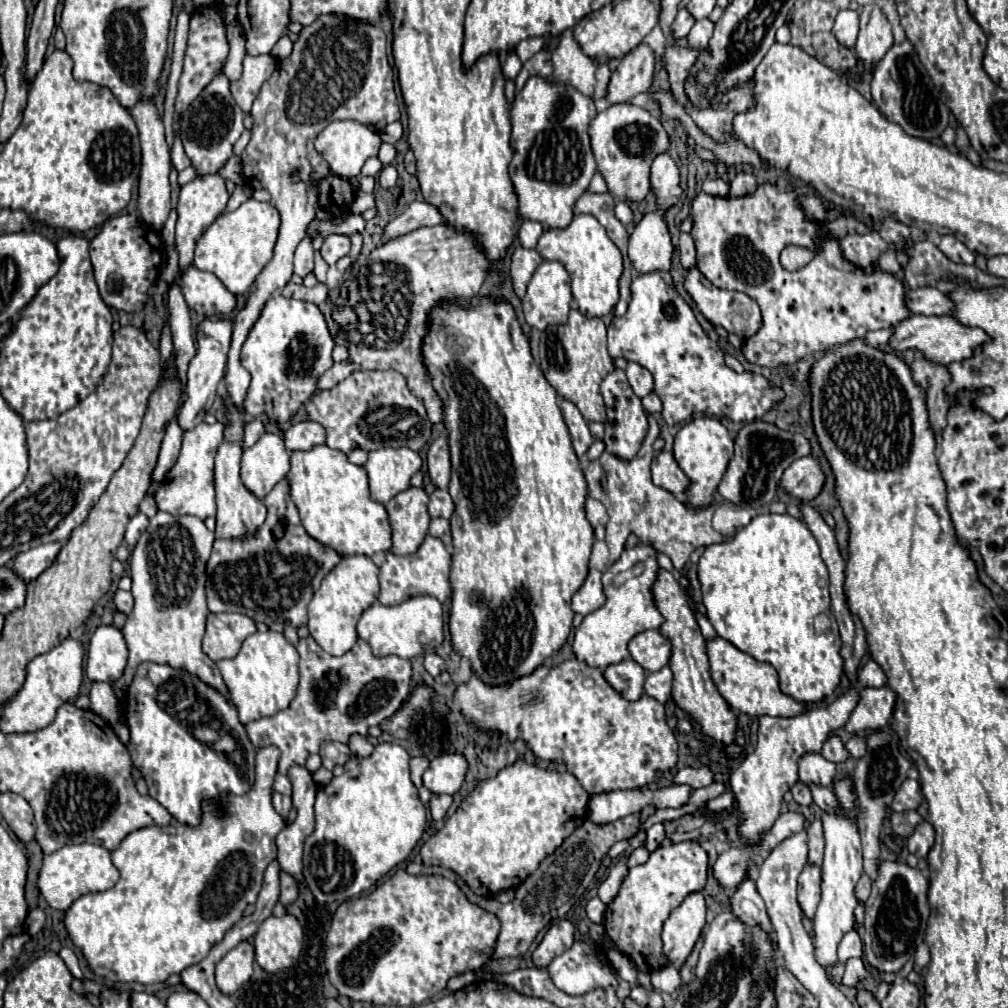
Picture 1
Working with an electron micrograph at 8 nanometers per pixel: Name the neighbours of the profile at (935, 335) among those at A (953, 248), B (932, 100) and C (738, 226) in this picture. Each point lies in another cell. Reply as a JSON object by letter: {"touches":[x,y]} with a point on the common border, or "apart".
{"A":"apart","B":"apart","C":{"touches":[902,321]}}

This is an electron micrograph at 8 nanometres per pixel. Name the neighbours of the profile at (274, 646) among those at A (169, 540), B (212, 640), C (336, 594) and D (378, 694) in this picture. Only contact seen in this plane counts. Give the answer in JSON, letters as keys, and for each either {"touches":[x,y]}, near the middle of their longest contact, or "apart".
{"A":{"touches":[222,678]},"B":{"touches":[239,648]},"C":"apart","D":{"touches":[293,696]}}

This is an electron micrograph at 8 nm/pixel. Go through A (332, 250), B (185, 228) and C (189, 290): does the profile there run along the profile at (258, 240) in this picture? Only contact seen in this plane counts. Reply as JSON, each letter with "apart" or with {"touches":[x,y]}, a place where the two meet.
{"A":"apart","B":{"touches":[202,235]},"C":{"touches":[217,277]}}

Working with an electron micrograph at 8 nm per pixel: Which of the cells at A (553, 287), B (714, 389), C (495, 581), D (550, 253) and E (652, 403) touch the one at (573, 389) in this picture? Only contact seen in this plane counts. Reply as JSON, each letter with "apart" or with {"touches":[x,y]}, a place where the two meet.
{"A":{"touches":[558,323]},"B":{"touches":[606,346]},"C":{"touches":[545,378]},"D":{"touches":[585,315]},"E":"apart"}

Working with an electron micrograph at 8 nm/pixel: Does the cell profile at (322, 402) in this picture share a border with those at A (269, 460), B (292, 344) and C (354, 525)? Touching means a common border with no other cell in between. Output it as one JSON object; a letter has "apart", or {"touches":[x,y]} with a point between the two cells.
{"A":"apart","B":{"touches":[310,397]},"C":{"touches":[335,449]}}

